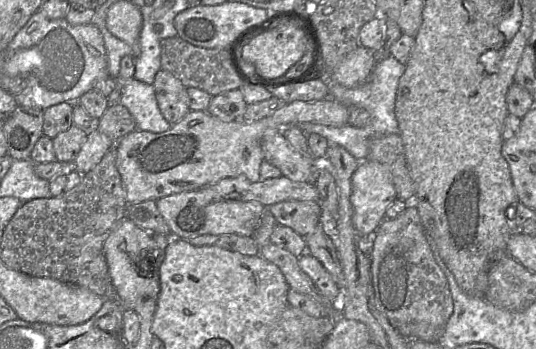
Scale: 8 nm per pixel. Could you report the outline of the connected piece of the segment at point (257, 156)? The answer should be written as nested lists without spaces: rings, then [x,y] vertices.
[[[330,97],[311,102],[294,101],[254,122],[226,122],[207,111],[190,111],[168,131],[154,133],[135,129],[121,138],[114,146],[116,166],[128,204],[196,190],[224,178],[243,177],[258,182],[261,180],[260,165],[264,161],[261,139],[267,130],[283,130],[302,123],[340,127],[348,125],[348,119],[348,107]]]

